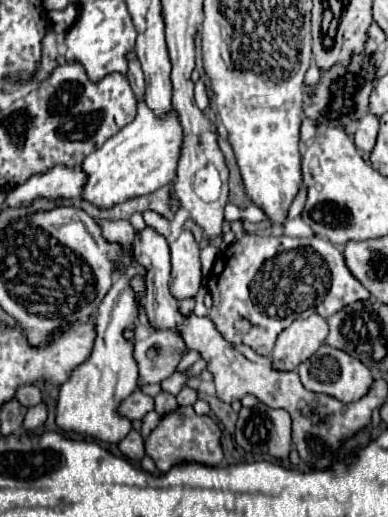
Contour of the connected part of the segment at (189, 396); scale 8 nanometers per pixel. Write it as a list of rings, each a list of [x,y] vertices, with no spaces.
[[[184,387],[184,389],[178,393],[178,405],[194,405],[196,399],[198,399],[198,391],[196,391],[196,389]]]

